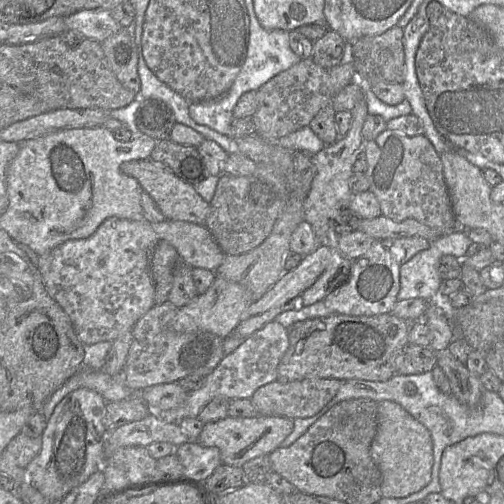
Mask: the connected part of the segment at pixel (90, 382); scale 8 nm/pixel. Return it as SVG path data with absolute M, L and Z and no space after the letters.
M82 370L68 379L42 406L42 413L48 420L55 407L71 392L87 388L99 393L106 402L114 402L131 397L134 392L126 385L124 370L116 375L109 375L104 370Z

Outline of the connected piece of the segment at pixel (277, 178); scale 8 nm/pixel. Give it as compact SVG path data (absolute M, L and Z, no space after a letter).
M258 163L250 176L222 173L209 203L205 226L225 255L236 256L249 252L269 236L290 193L286 178L272 163Z

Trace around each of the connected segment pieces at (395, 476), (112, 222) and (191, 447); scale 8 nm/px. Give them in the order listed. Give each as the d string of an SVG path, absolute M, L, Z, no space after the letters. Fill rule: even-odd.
M383 400L377 402L377 431L370 444L370 455L381 472L383 498L404 498L431 481L433 466L432 439L428 429L400 404Z
M111 217L90 237L68 240L39 256L38 269L49 295L67 313L84 345L113 342L132 331L137 321L155 306L155 287L150 267L154 249L159 241L150 221Z
M187 441L174 450L183 466L183 475L202 483L222 464L216 447L204 447L195 441Z

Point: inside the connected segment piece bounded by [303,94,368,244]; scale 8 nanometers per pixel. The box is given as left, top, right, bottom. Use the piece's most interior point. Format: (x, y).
(329, 191)

